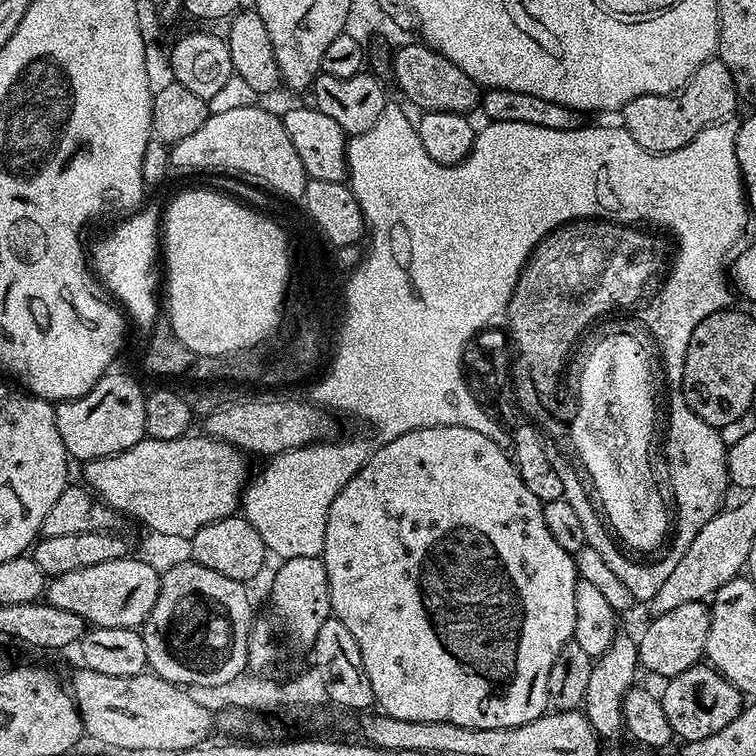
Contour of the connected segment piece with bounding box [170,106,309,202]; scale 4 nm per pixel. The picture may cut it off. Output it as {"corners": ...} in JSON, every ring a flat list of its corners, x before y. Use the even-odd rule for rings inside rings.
{"corners":[[242,106,238,110,226,110,223,114,211,114,206,122,202,122,195,134,182,138,182,142,171,145,170,164,176,168,201,168,211,174,223,174,228,177,239,177,249,184,275,194,278,197,296,202,301,199,308,185,308,175,302,166,302,158,298,158,298,150,294,150,294,142,290,142,290,134,286,134,286,126,279,115,267,112,261,106]]}

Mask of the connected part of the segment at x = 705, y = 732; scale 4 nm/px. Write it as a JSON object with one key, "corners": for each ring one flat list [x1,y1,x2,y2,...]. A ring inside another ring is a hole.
{"corners":[[701,662,690,670,682,670,682,674,671,677,662,691,660,701,662,710,666,710,666,718,670,718,670,726,681,741,708,738,729,725,743,711,746,705,745,697,729,682,721,672,716,671,711,664]]}

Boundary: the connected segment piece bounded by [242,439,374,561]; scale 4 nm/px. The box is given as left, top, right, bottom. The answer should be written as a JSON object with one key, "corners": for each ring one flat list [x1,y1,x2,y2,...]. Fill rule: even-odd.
{"corners":[[339,440,310,444,306,448,295,448,293,452,283,452,282,454,271,457,267,461,268,468,262,469,257,476,255,473,249,479,242,497,242,515,250,522,250,526,254,526,254,530,258,530,258,535,262,537,262,542,267,546,269,553,273,557,280,556,279,559,285,561,290,558,314,558,323,553,324,543,326,542,326,518,330,514,330,506,334,506,334,498,338,498,342,486,346,486,346,482,350,482,350,478,354,478,354,474,358,474,358,470,362,470,362,466,372,456,374,451,374,444,371,444,368,440]]}

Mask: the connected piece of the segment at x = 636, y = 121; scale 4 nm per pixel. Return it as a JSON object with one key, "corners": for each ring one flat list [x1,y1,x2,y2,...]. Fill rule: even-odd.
{"corners":[[718,58,702,62,698,70,684,83,679,92,670,96,646,94,626,102,622,109,622,127,642,146,651,152,673,152,690,142,704,128,729,119,738,105,734,78]]}

